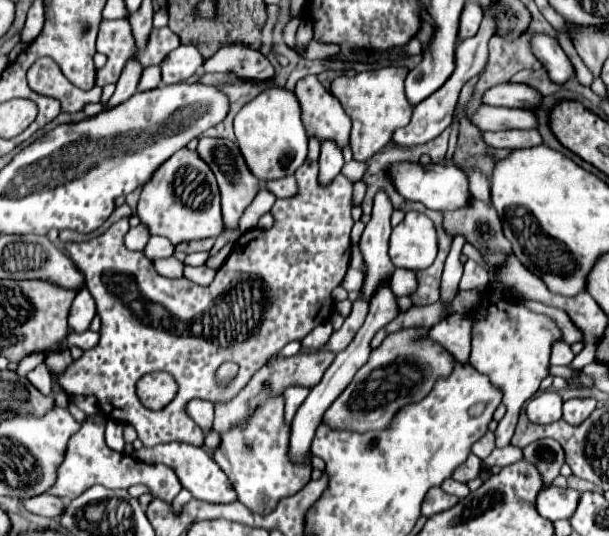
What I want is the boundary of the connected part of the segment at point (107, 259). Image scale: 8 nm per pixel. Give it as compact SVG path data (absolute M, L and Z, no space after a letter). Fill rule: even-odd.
M306 160L306 164L302 164L302 168L298 168L298 172L296 172L294 176L296 176L296 182L298 182L298 186L300 186L300 194L294 196L294 198L276 200L274 206L272 206L272 210L270 210L270 214L274 216L274 226L272 226L270 230L254 228L254 230L242 234L242 236L236 240L236 244L234 244L232 254L228 256L228 260L220 266L214 282L212 282L210 286L206 286L206 288L190 282L188 278L180 278L180 280L164 278L164 276L160 276L160 274L154 270L154 264L144 256L144 252L130 252L130 250L126 250L126 246L124 246L124 234L128 232L128 218L122 218L122 220L114 222L114 224L112 224L102 236L98 236L98 238L86 240L86 242L82 242L82 244L78 244L78 242L66 242L66 244L64 244L64 252L66 252L66 254L70 256L70 260L78 266L78 270L84 274L84 278L86 278L86 288L88 288L88 292L92 294L92 298L96 300L96 310L98 310L98 316L100 316L100 320L102 320L102 326L100 326L100 342L98 342L94 348L86 350L80 360L72 362L72 364L58 376L60 388L62 388L68 396L94 396L94 398L96 398L96 404L98 404L98 412L100 412L104 418L108 418L108 420L122 422L122 424L128 422L130 426L134 426L134 430L138 432L138 440L142 440L144 446L150 446L150 448L152 448L152 446L164 444L164 442L186 442L186 444L192 444L192 446L202 446L202 444L204 444L202 430L194 424L194 420L190 420L190 416L186 416L186 404L188 404L192 398L204 398L204 400L210 400L210 402L216 402L216 400L218 400L218 402L226 402L226 400L230 400L232 396L236 396L236 394L246 386L246 380L250 380L250 378L258 372L258 368L262 368L262 364L268 362L268 358L270 358L272 354L280 352L280 350L282 350L288 342L292 342L292 340L302 340L302 338L304 338L312 328L316 328L318 324L328 322L330 316L332 316L332 308L334 308L334 302L332 302L332 296L330 296L330 294L332 294L332 290L334 290L336 286L342 284L344 274L346 274L346 270L348 270L350 246L352 246L352 242L350 242L350 230L352 230L352 224L354 224L354 220L352 220L352 216L350 216L350 208L352 208L352 184L350 184L350 180L348 180L346 176L338 174L330 184L326 184L326 186L318 184L318 162L316 162L316 160ZM228 360L230 360L230 362L236 362L236 364L240 366L240 370L238 370L236 378L234 378L228 386L218 386L218 384L212 382L212 374L218 370L218 366L220 366L222 362L228 362ZM154 370L170 372L170 374L176 378L178 386L180 386L176 398L174 398L166 408L162 408L160 412L152 412L152 410L144 408L144 406L140 404L138 396L136 396L136 382L138 382L144 374L154 372Z

